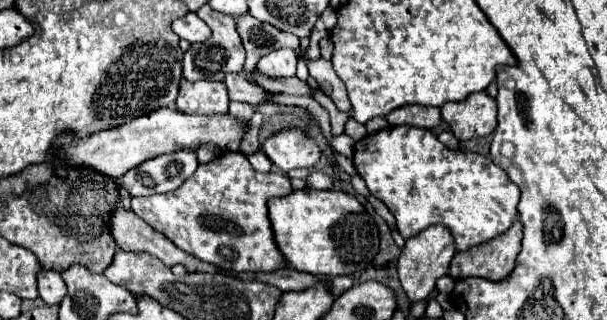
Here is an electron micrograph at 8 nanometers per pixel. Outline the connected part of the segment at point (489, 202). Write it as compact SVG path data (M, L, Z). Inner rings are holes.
M398 125L370 133L354 145L352 159L370 193L396 217L404 239L428 225L442 223L452 231L456 249L468 251L472 245L504 233L518 219L520 189L508 181L506 173L490 157L450 151L428 129Z

